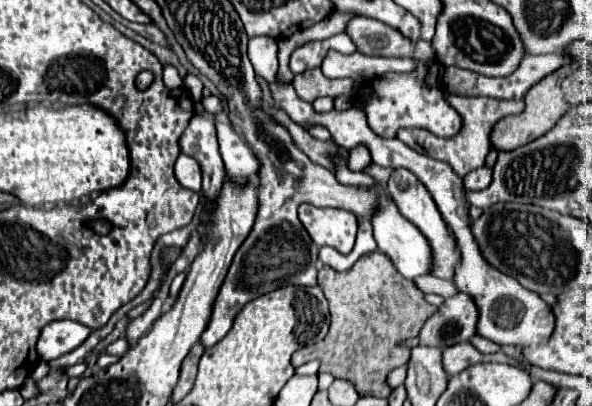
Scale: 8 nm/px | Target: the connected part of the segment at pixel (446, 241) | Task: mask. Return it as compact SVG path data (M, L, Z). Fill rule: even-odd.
M394 169L390 179L388 179L388 191L390 191L394 203L398 205L400 213L408 221L412 221L426 235L426 239L430 241L432 255L434 255L434 273L432 275L442 277L442 279L452 279L454 277L454 267L456 267L456 261L458 261L458 253L454 249L454 237L450 235L450 229L446 227L442 215L436 209L434 199L424 189L422 181L418 181L418 177L414 177L414 173L410 173L408 169ZM400 181L406 181L406 189L400 189Z

